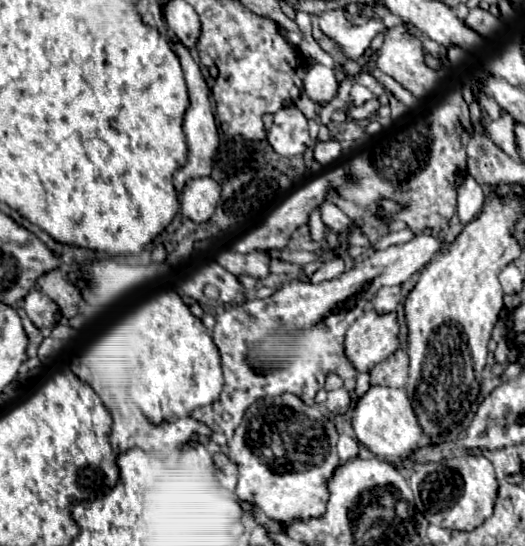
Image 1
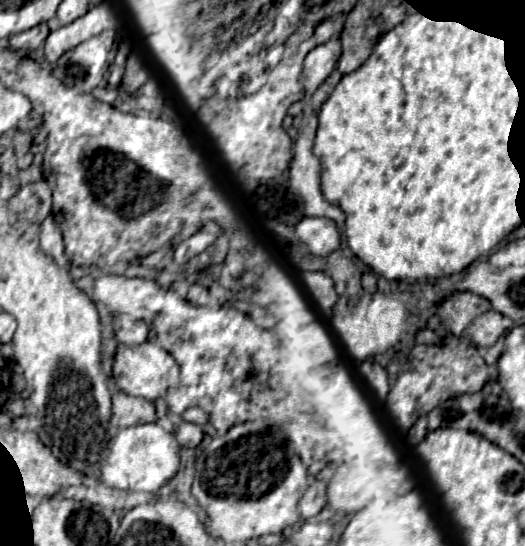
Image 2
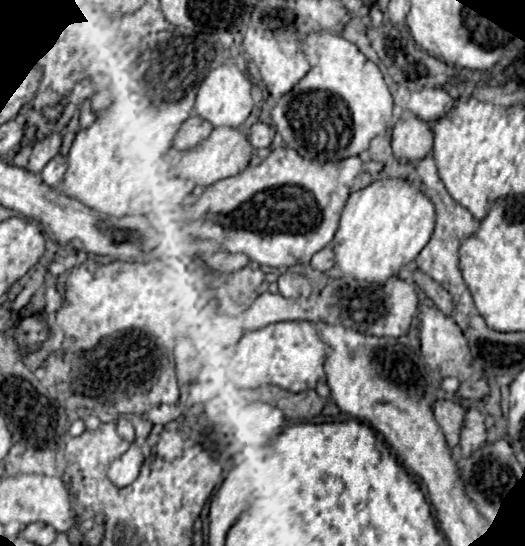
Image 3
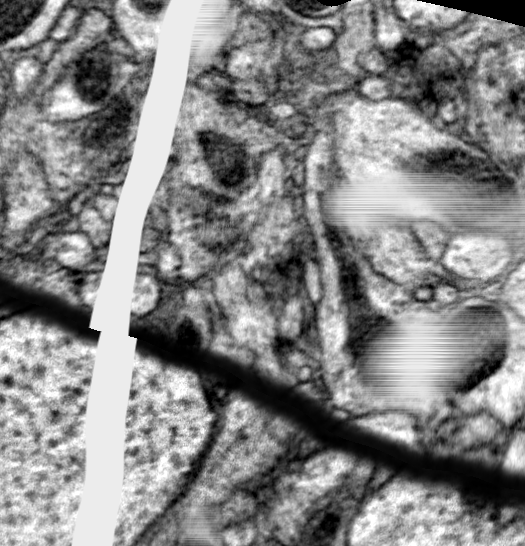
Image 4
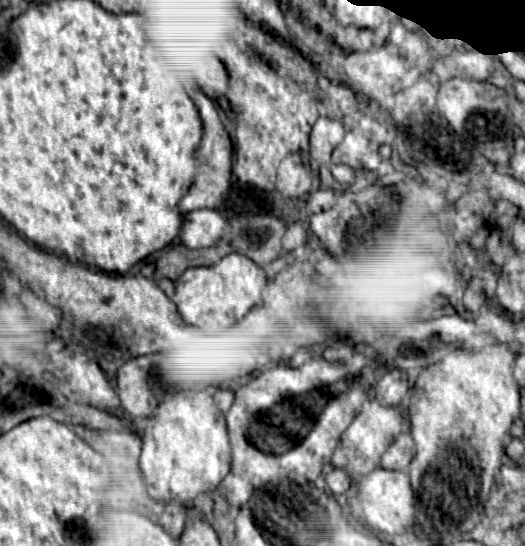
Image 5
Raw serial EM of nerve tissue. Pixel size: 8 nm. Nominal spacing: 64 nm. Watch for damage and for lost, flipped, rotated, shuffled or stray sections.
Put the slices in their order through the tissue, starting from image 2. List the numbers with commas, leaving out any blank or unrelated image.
2, 1, 4, 5, 3

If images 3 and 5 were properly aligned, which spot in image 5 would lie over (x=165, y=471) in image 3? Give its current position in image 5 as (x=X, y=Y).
(x=287, y=153)

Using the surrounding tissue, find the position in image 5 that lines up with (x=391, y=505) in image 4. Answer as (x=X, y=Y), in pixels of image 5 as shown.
(x=67, y=452)

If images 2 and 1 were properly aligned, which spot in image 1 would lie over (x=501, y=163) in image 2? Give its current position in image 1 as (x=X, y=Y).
(x=13, y=132)

